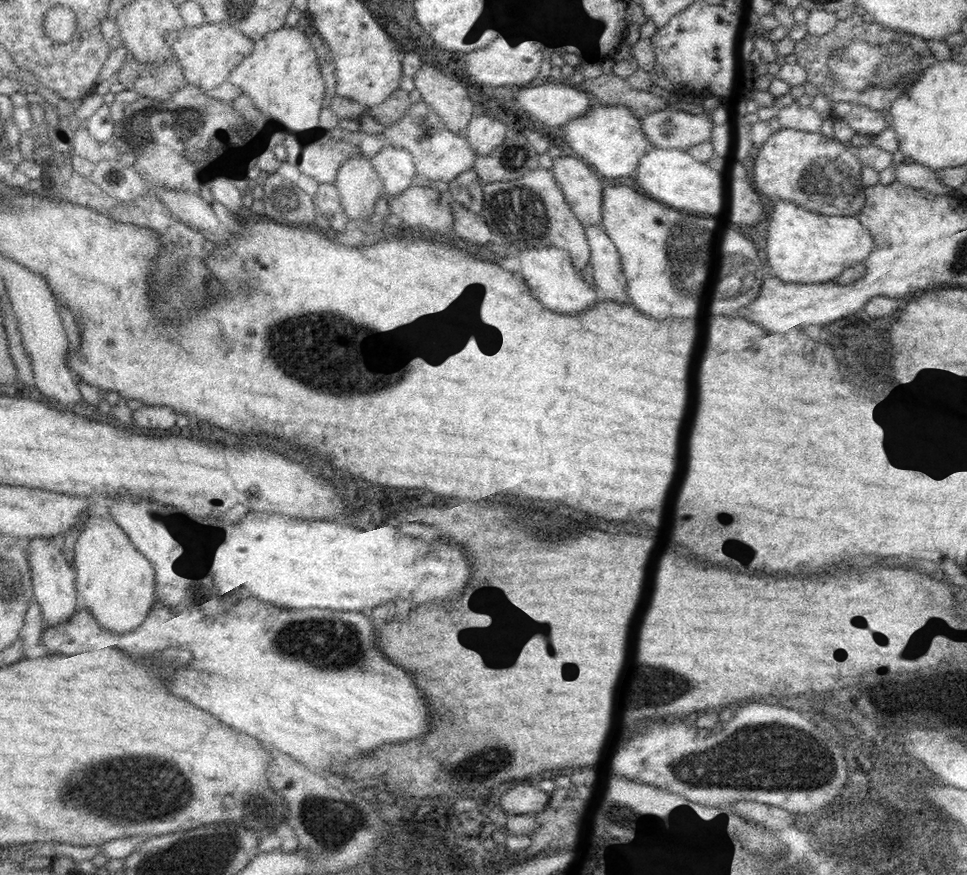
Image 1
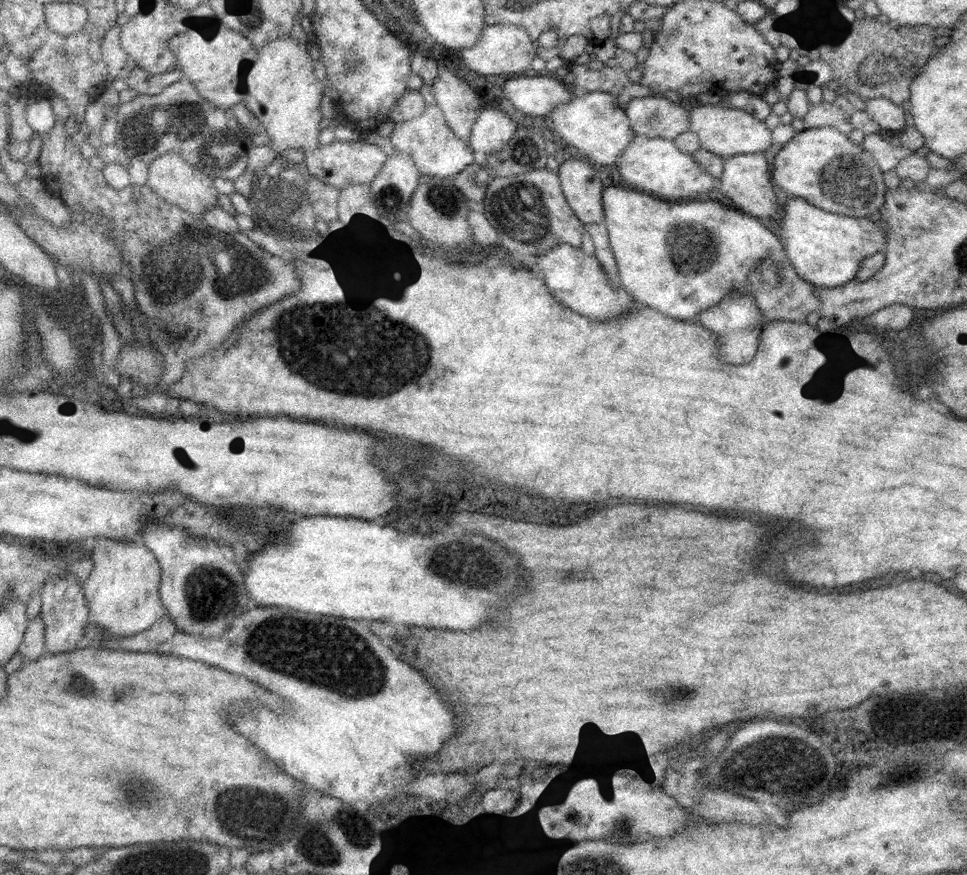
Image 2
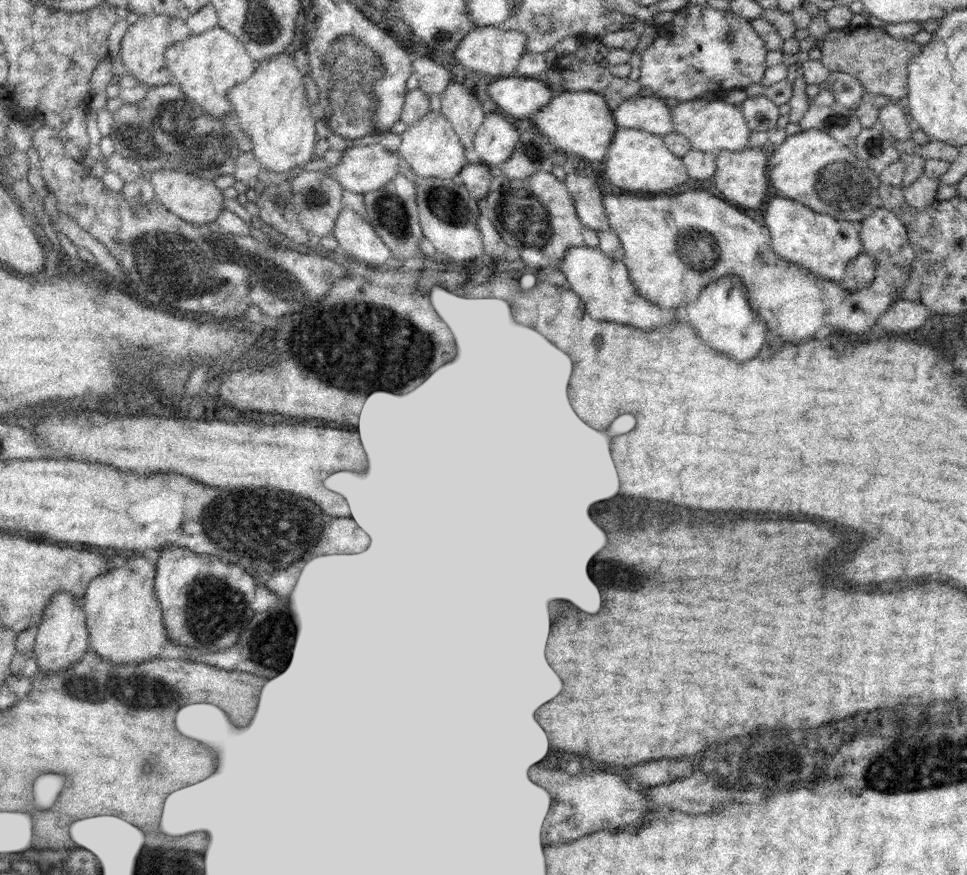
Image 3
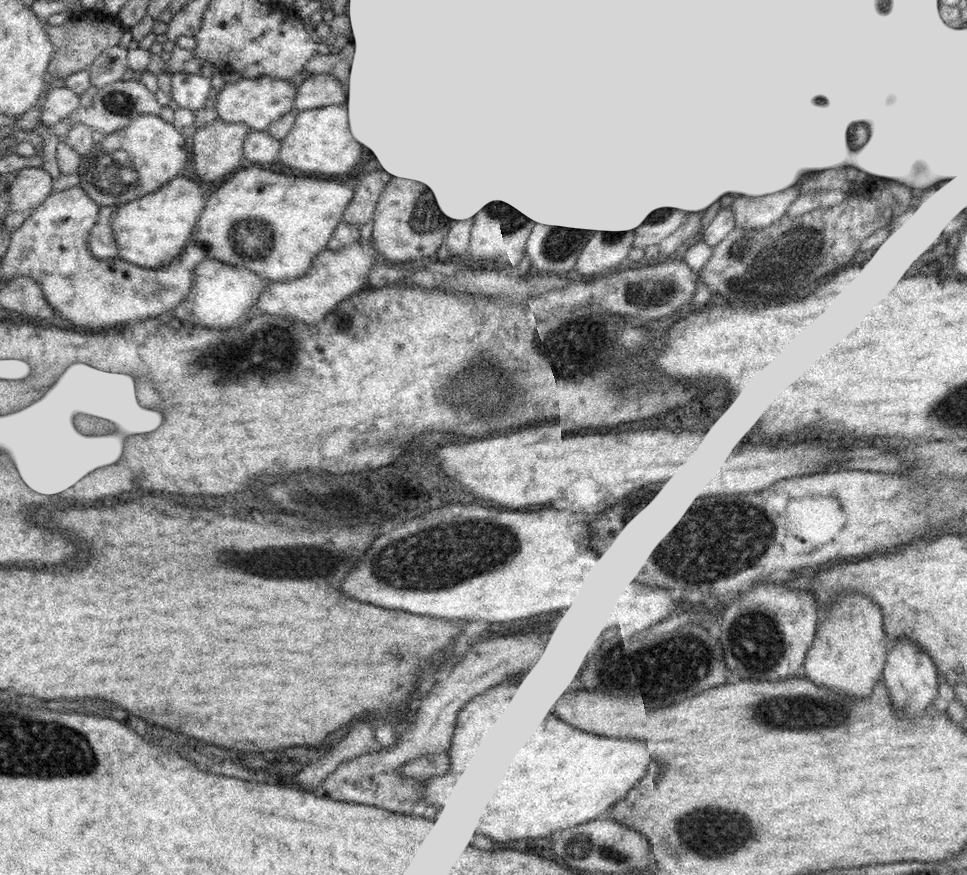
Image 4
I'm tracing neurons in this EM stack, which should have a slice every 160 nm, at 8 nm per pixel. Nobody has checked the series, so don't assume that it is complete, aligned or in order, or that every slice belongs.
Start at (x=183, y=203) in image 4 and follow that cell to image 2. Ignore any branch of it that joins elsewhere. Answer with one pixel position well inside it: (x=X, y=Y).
(x=826, y=249)

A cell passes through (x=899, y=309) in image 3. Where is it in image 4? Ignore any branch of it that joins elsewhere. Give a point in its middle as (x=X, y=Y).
(x=22, y=296)

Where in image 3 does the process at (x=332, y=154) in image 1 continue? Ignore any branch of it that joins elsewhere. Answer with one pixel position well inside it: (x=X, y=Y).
(x=360, y=169)

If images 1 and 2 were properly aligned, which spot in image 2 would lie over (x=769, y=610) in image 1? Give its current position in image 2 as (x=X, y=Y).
(x=774, y=618)

